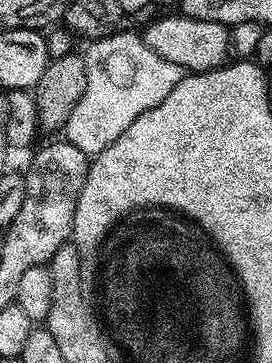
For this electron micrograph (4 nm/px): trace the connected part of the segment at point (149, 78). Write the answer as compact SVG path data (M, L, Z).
M136 33L108 35L105 39L95 40L89 47L92 48L83 56L86 67L86 91L74 106L67 123L63 125L62 133L63 138L78 149L82 149L84 155L95 157L102 154L110 145L114 145L118 137L122 137L122 133L126 133L126 129L130 129L130 125L134 125L134 121L142 117L142 113L166 101L174 85L178 85L178 81L184 79L186 72L183 67L174 65L174 61L158 57L158 53L154 53L154 49L146 46L143 38Z

